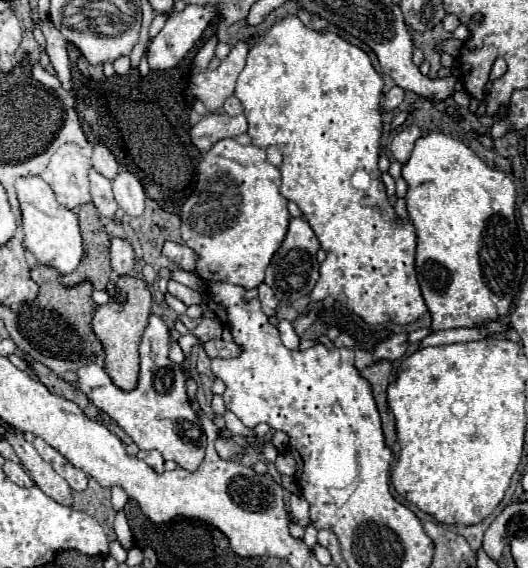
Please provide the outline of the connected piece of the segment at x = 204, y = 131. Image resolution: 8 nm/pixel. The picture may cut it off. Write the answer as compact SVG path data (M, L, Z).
M210 113L192 127L190 139L200 151L208 151L216 141L224 137L242 135L246 133L246 129L248 129L248 121L244 115L228 117L226 113Z

